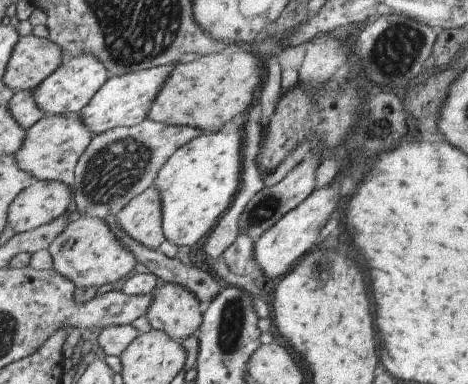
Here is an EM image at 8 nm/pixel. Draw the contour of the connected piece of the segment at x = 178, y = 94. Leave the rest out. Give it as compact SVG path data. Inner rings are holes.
M257 52L209 53L174 65L148 117L173 126L190 126L203 132L219 132L228 121L247 111L260 96L266 77L264 60Z

